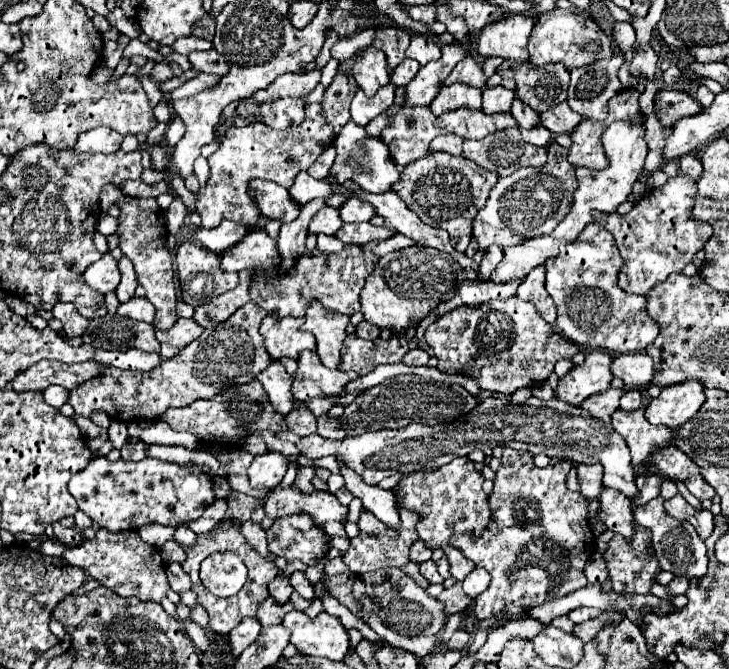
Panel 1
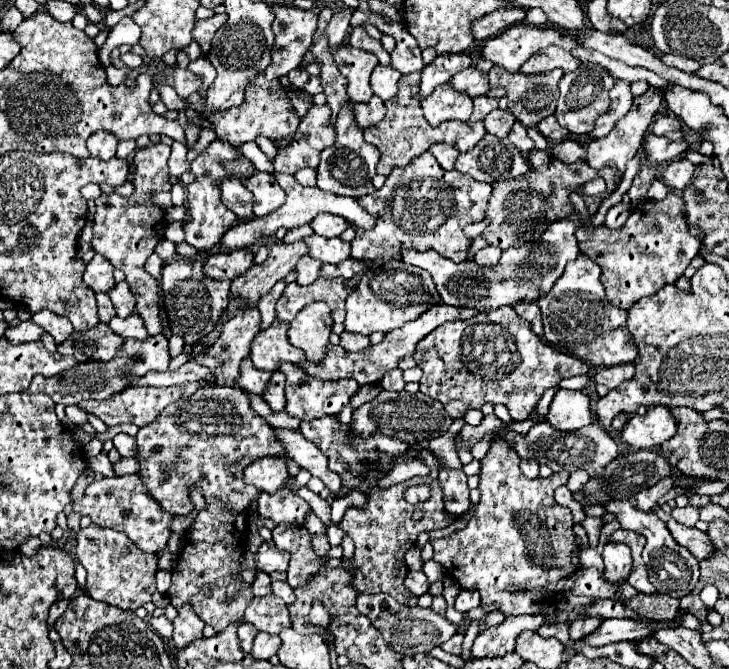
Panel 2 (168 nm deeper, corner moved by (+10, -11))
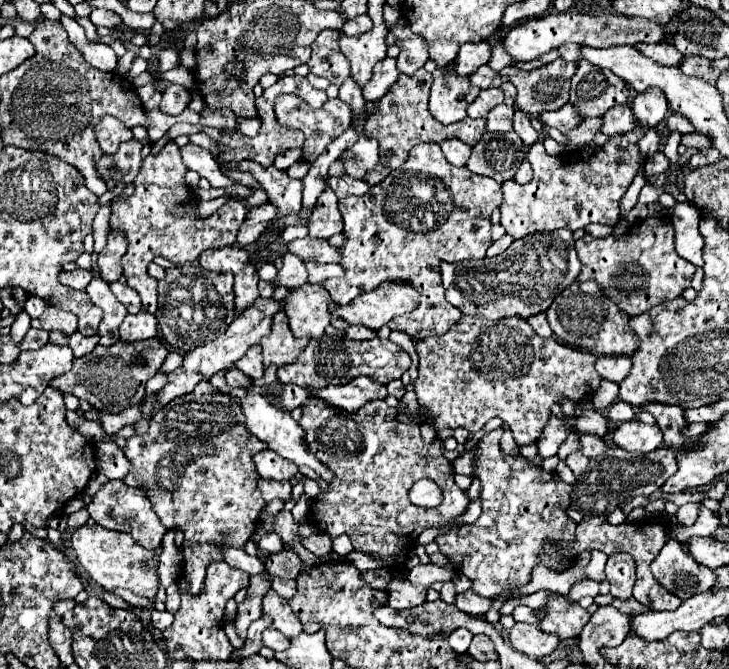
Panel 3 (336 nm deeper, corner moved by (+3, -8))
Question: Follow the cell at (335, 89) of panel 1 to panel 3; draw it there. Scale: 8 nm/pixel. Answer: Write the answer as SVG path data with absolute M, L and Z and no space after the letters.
M325 29L311 45L311 59L307 61L313 75L329 79L333 85L341 85L349 77L349 63L339 49L339 31Z

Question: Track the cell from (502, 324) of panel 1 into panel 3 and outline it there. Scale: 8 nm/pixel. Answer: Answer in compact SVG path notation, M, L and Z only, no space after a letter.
M461 317L447 335L415 343L415 351L419 357L419 377L413 383L413 391L435 431L441 431L443 427L465 427L469 433L477 433L489 419L499 417L509 425L517 445L531 445L541 437L541 429L551 417L551 407L555 403L561 403L563 399L583 401L593 395L601 383L601 377L593 367L597 359L593 353L571 349L551 337L543 339L519 317L501 319L495 325L485 317Z

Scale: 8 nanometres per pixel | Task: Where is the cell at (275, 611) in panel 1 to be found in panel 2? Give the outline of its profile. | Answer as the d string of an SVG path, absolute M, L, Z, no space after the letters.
M270 594L264 598L254 598L244 612L244 620L254 624L256 630L278 634L282 628L290 626L290 616L284 600Z

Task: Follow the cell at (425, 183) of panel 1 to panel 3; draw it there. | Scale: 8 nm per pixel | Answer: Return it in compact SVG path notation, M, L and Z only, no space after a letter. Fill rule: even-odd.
M423 143L415 145L403 163L403 167L391 171L379 185L371 187L365 195L355 197L349 195L345 199L339 199L339 211L345 223L343 235L347 241L339 247L341 259L339 265L345 269L343 277L337 279L325 279L323 287L329 291L331 299L337 305L347 305L359 293L371 291L383 281L403 281L409 283L419 291L419 305L411 311L405 313L403 317L395 317L395 321L389 323L391 329L399 329L407 333L415 341L429 339L433 335L445 335L451 325L455 325L461 319L461 311L451 307L445 301L440 263L457 263L465 259L483 259L485 251L491 245L491 213L495 207L499 207L503 201L501 185L489 177L479 177L471 173L467 167L453 167L447 163L441 147L437 143ZM399 193L433 193L431 199L419 199L415 195L399 195Z

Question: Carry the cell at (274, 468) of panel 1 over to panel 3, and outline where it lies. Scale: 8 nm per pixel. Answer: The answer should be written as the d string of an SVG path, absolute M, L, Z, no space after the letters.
M271 449L255 453L253 463L255 463L259 477L263 477L263 479L289 481L291 477L297 475L297 465L291 465L291 461L279 457L277 453L271 453Z

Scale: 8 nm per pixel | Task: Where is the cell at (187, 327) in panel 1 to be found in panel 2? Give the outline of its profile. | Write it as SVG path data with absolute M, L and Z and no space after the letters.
M156 334L156 336L148 336L144 342L142 340L126 340L122 350L110 360L110 362L82 362L76 368L70 368L62 374L56 376L34 376L28 390L26 392L44 392L48 396L54 398L56 404L78 404L82 400L94 398L94 400L104 400L120 390L124 390L128 386L126 374L132 376L142 376L148 370L156 370L156 372L164 372L168 370L170 364L170 348L168 348L168 338L164 334Z

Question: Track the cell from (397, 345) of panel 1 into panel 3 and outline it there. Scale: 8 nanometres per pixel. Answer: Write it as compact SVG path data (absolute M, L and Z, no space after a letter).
M315 337L309 341L305 351L291 365L283 365L277 369L277 377L281 383L295 383L299 387L323 387L323 385L345 385L347 381L367 375L383 385L393 379L401 379L403 371L411 367L411 357L389 339L371 339L371 341L351 341L347 337Z

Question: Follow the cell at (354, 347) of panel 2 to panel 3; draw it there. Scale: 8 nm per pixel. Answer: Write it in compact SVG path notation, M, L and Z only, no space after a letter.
M363 325L349 327L349 329L345 331L345 335L347 335L349 339L353 339L353 341L365 341L365 339L373 339L373 337L377 337L375 331L371 331L371 329L363 327Z

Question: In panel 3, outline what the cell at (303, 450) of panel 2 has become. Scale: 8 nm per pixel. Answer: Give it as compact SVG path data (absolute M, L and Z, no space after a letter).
M277 381L277 383L271 383L269 387L257 387L257 385L245 387L247 395L245 395L243 399L239 399L239 405L241 405L243 413L245 413L245 427L247 427L247 431L249 431L251 435L255 435L259 441L267 443L267 447L269 447L271 451L279 453L281 457L293 461L295 465L307 465L307 467L315 469L325 481L331 481L331 479L333 479L333 473L329 471L329 467L323 465L323 463L319 463L317 457L307 449L307 445L305 445L305 441L303 441L303 429L301 429L301 425L291 417L289 411L279 409L279 407L269 399L271 395L275 395L275 397L281 395L281 389L283 389L283 385L281 385L279 381Z

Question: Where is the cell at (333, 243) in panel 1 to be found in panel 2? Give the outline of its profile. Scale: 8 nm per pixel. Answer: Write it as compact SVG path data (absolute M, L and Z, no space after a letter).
M302 256L302 260L298 260L296 264L296 272L298 272L296 282L302 286L312 284L320 276L320 268L322 268L320 260L312 260L312 256Z

